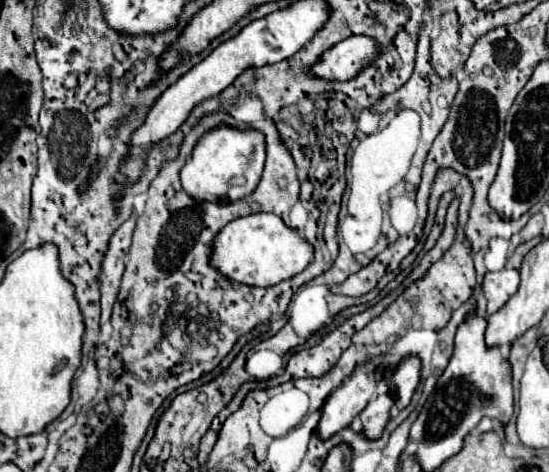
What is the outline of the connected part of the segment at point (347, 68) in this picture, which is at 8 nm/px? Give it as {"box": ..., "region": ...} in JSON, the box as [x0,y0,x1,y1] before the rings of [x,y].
{"box":[312,35,378,81],"region":[[[352,35],[326,51],[314,65],[312,73],[324,79],[346,81],[362,71],[376,55],[378,45],[374,43],[374,39],[364,35]]]}

